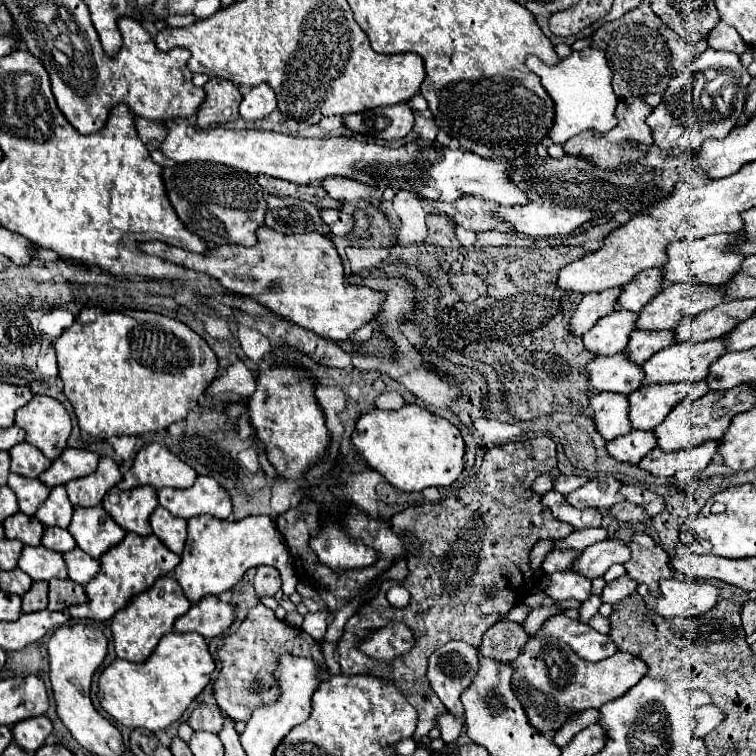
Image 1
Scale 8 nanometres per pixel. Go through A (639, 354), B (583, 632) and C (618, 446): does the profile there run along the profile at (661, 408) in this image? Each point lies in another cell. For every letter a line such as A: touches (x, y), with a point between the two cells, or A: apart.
A: apart
B: apart
C: touches (644, 429)

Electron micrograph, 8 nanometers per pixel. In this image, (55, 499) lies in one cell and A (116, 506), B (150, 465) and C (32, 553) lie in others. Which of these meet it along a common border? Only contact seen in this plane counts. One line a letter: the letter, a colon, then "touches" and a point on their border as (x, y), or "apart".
A: apart
B: apart
C: apart

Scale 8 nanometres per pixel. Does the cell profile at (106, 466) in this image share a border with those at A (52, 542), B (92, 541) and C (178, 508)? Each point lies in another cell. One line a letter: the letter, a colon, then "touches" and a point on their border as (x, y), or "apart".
A: apart
B: touches (87, 506)
C: apart

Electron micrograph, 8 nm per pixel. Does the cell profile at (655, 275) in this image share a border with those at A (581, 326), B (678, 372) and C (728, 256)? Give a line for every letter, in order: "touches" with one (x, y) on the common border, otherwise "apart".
A: touches (618, 297)
B: apart
C: touches (663, 276)

